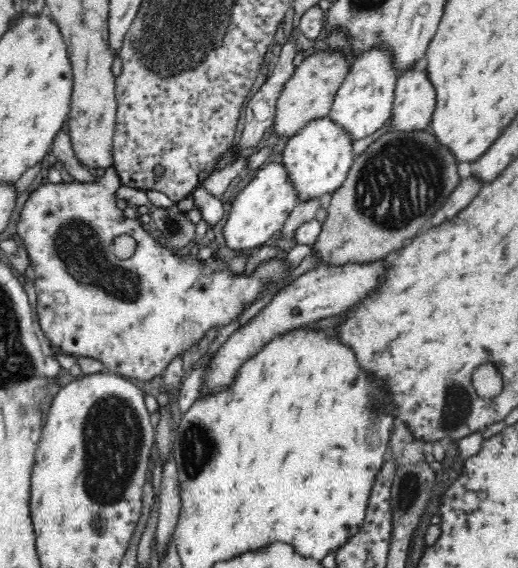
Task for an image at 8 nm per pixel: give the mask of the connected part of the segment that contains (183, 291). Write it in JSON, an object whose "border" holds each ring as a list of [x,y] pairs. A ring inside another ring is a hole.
{"border":[[[114,166],[109,167],[105,175],[98,178],[97,182],[61,182],[60,184],[48,184],[38,187],[35,191],[29,194],[22,210],[20,211],[20,217],[17,222],[16,238],[20,243],[24,243],[28,259],[34,269],[35,277],[35,291],[37,295],[35,313],[38,319],[38,323],[42,332],[51,342],[51,345],[56,349],[57,353],[69,354],[72,356],[83,356],[88,358],[94,358],[100,360],[107,371],[111,374],[120,373],[126,377],[135,377],[136,379],[154,381],[157,375],[161,375],[167,369],[167,366],[172,362],[172,359],[176,355],[185,355],[186,351],[190,350],[202,337],[208,332],[208,330],[219,330],[227,323],[230,323],[240,311],[243,311],[251,305],[262,293],[262,283],[266,279],[270,279],[270,283],[278,285],[289,270],[284,267],[284,259],[272,259],[266,263],[263,263],[256,273],[252,276],[243,275],[231,275],[228,272],[228,264],[224,264],[220,260],[212,260],[212,257],[206,261],[206,263],[200,263],[196,259],[195,261],[184,261],[178,254],[172,254],[170,250],[162,247],[159,243],[156,243],[143,228],[140,226],[139,221],[129,220],[124,217],[122,210],[116,207],[116,191],[121,186],[120,176],[114,169]],[[128,233],[134,237],[136,241],[136,247],[133,255],[127,259],[119,259],[112,250],[112,244],[115,237]]]}

